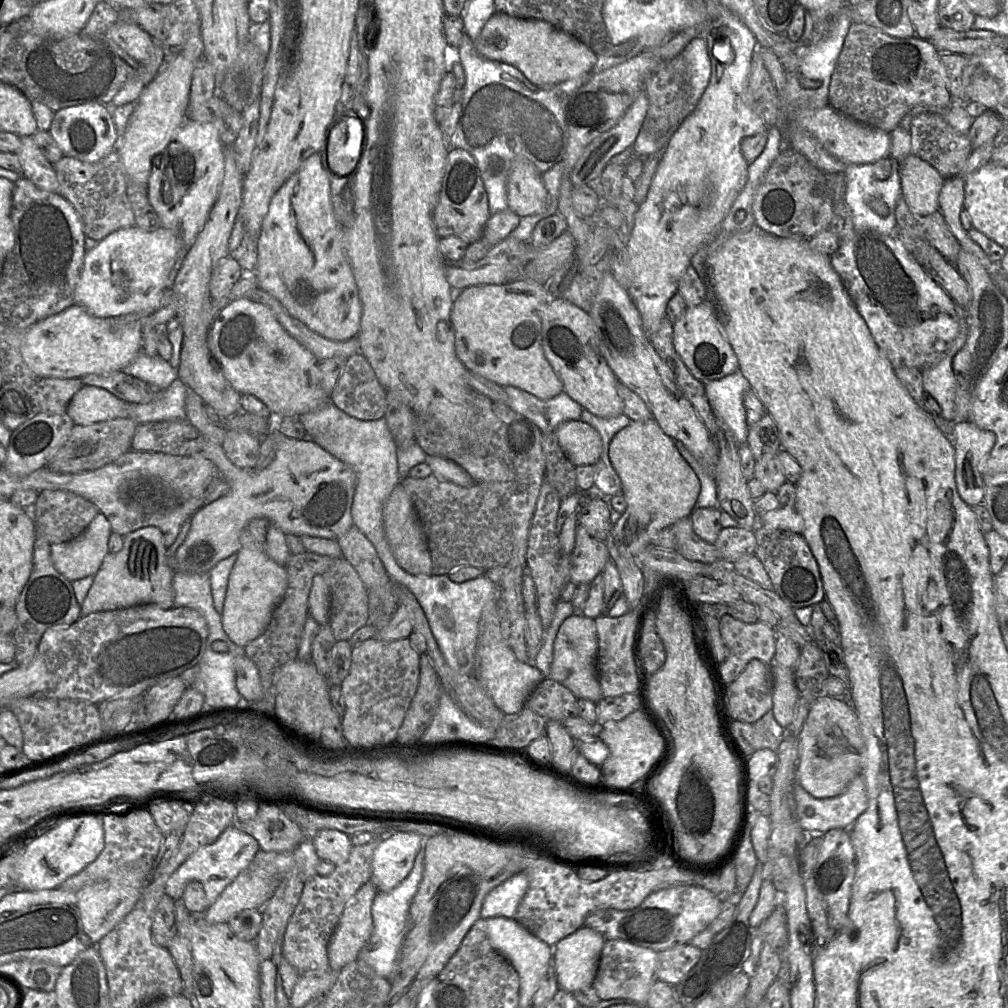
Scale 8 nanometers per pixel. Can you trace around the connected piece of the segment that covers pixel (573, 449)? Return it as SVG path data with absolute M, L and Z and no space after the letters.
M572 420L562 423L555 431L558 443L575 466L594 466L603 451L599 433L590 425Z

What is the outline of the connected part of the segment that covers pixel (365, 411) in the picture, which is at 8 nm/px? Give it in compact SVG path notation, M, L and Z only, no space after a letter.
M359 351L351 355L330 393L330 401L361 420L384 417L387 391L380 384L368 360Z

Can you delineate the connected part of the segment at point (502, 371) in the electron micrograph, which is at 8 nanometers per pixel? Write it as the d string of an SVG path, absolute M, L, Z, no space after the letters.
M527 280L455 292L451 321L458 359L469 371L498 386L513 386L540 400L550 400L564 392L542 347L540 309L548 299L546 286Z

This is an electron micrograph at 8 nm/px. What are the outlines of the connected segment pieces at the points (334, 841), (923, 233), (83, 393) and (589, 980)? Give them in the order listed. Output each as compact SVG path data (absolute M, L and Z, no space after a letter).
M324 829L314 833L313 843L320 860L328 861L335 866L347 861L353 846L351 837L333 829Z
M901 193L895 214L898 228L904 234L927 241L944 258L956 266L962 246L952 233L940 210L928 215L917 215L910 209L903 193Z
M84 385L70 401L67 413L76 425L129 418L130 404L99 386Z
M583 926L554 946L553 966L559 988L569 994L593 985L605 938Z

